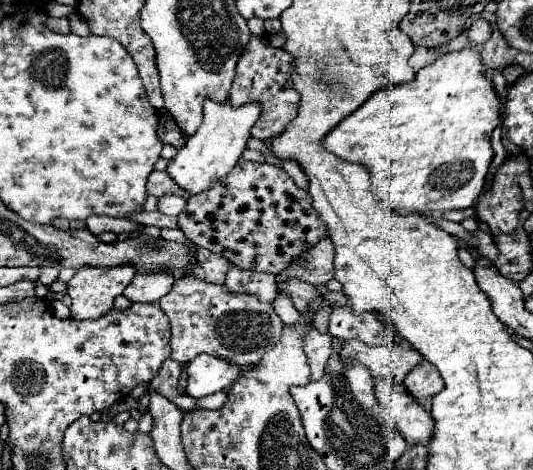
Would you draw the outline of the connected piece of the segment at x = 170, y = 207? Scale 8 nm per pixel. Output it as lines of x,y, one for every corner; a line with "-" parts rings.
173,194
161,196
161,198
159,198
159,212
177,216
177,214
181,214
181,210
185,208
185,204
187,204
187,200
183,200
181,196
173,196

